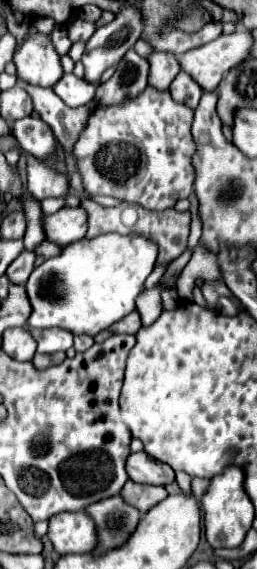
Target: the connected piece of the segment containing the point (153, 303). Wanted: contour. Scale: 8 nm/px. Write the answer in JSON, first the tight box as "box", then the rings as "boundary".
{"box":[136,274,180,326],"boundary":[[[174,274],[174,276],[166,278],[166,280],[160,280],[154,288],[144,290],[144,292],[136,298],[136,310],[140,312],[140,318],[142,318],[142,324],[144,324],[144,326],[152,324],[152,322],[162,314],[164,308],[162,308],[162,298],[160,298],[160,294],[162,294],[164,290],[176,288],[178,276],[180,276],[180,274]]]}

